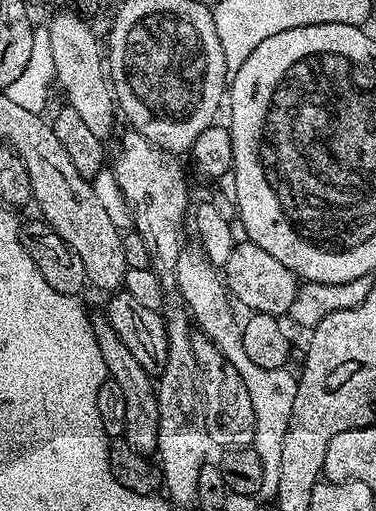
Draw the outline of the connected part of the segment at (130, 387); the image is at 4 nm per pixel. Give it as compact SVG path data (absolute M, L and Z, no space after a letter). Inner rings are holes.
M92 316L91 326L93 335L97 339L97 347L101 347L101 355L107 360L110 380L115 381L117 387L121 387L121 391L125 391L125 423L127 424L125 440L139 453L154 454L158 450L157 433L159 431L159 394L156 382L152 374L147 373L145 367L141 367L141 363L137 363L133 351L129 351L129 347L121 343L121 335L113 331L106 316Z

